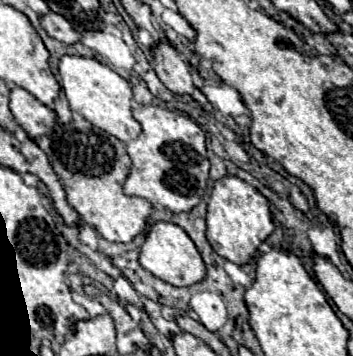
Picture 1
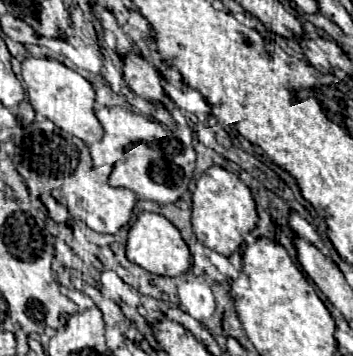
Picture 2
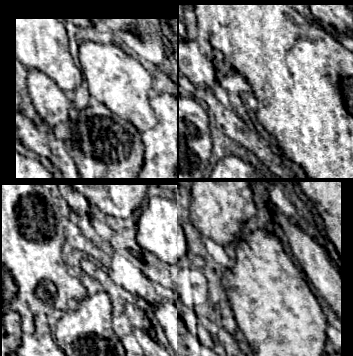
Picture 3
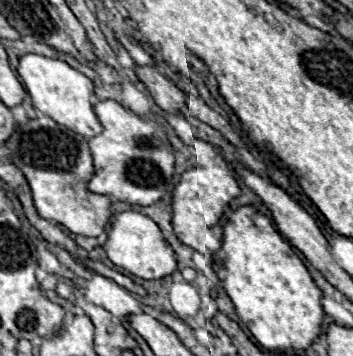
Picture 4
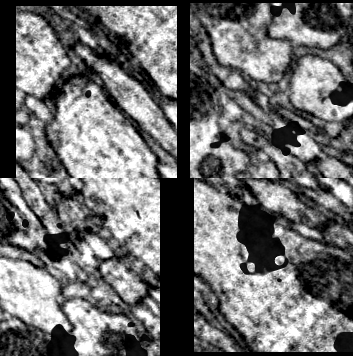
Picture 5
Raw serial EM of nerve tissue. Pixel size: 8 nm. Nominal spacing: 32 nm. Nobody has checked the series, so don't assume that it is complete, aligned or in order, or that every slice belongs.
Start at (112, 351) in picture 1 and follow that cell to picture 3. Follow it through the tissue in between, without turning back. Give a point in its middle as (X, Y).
(87, 336)

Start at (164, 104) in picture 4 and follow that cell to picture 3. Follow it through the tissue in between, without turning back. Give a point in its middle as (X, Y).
(193, 64)

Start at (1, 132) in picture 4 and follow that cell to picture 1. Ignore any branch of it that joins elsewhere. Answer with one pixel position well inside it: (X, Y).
(36, 118)

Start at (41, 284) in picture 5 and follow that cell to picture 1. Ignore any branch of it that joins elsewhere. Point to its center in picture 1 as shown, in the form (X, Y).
(101, 94)

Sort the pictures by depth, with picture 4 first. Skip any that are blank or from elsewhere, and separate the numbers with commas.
4, 5, 3, 2, 1

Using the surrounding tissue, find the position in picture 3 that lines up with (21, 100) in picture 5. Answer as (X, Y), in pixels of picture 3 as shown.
(200, 244)

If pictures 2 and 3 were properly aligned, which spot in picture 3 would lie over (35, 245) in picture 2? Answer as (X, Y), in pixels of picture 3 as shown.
(48, 226)

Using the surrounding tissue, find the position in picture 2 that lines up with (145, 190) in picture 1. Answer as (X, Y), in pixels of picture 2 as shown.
(133, 181)

